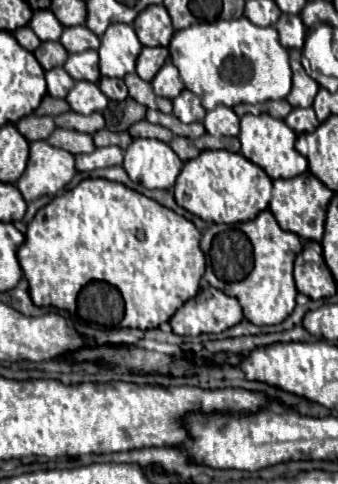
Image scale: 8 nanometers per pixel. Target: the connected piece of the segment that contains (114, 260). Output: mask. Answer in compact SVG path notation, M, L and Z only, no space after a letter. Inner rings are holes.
M86 178L76 188L56 196L50 204L36 212L34 220L28 224L26 240L18 248L18 260L30 284L30 296L36 306L54 306L72 312L76 304L76 312L72 316L78 316L88 324L98 324L104 328L124 326L146 330L168 322L184 302L196 296L207 258L200 250L198 228L184 216L178 216L170 208L146 198L136 190L130 190L120 182L110 182L106 178ZM92 280L108 282L120 290L126 304L122 322L116 316L116 288L88 288L86 284ZM80 290L82 306L76 298Z

